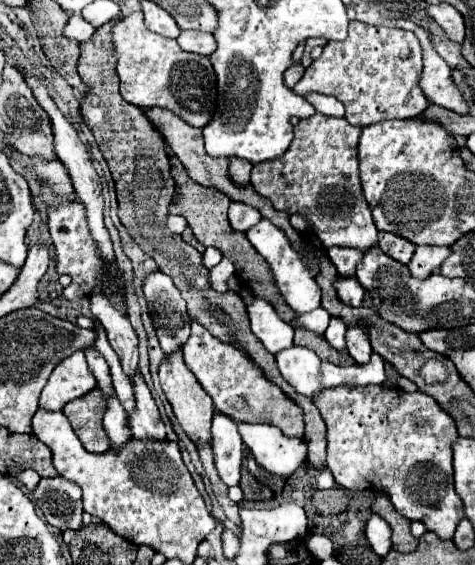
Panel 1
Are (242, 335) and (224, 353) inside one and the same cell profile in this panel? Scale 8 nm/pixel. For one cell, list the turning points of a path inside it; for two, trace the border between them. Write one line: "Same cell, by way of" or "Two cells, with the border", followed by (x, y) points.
Two cells, with the border (199, 323), (204, 328), (207, 328), (212, 333), (212, 336), (244, 349), (247, 352), (247, 357), (250, 357), (263, 371)

